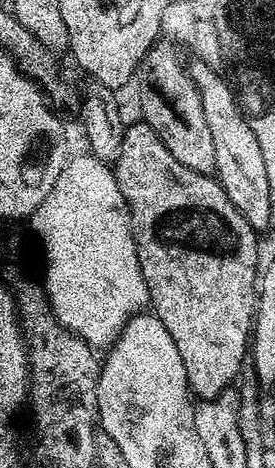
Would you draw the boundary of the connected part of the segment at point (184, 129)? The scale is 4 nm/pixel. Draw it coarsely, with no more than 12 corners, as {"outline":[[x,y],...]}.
{"outline":[[170,40],[153,47],[159,94],[144,118],[176,160],[210,174],[212,134]]}

